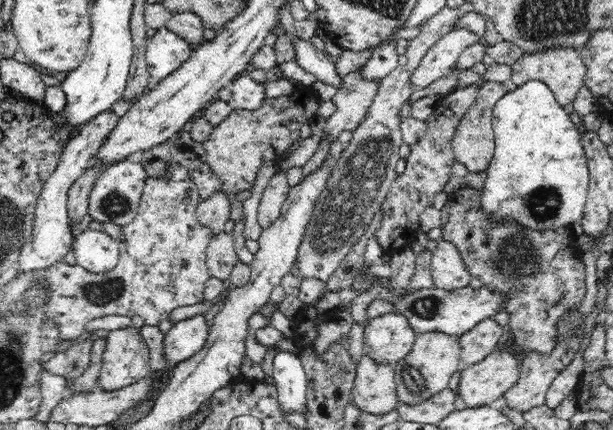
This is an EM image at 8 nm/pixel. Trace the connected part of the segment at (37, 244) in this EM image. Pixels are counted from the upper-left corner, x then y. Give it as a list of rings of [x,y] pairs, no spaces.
[[[112,112],[97,115],[87,125],[83,125],[81,131],[66,141],[61,159],[55,169],[56,171],[49,177],[37,198],[33,233],[31,233],[29,239],[25,241],[25,245],[21,248],[16,275],[35,273],[37,269],[45,269],[54,263],[63,261],[62,258],[72,250],[75,237],[73,236],[73,231],[71,231],[71,218],[69,218],[69,210],[67,210],[69,188],[77,177],[83,175],[92,164],[95,155],[99,153],[99,149],[107,141],[109,133],[113,133],[113,129],[117,127],[119,119]]]

